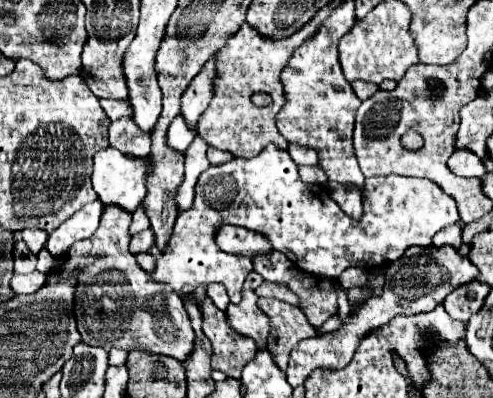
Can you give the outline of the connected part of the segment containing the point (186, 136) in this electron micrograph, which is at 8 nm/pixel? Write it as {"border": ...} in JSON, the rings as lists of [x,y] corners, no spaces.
{"border":[[[178,115],[172,123],[170,123],[170,127],[168,127],[168,145],[172,147],[172,149],[178,149],[178,151],[186,151],[186,147],[190,145],[190,141],[194,141],[194,137],[196,137],[198,133],[196,133],[196,129],[190,129],[188,125],[186,125],[186,121],[182,121],[182,115]]]}

